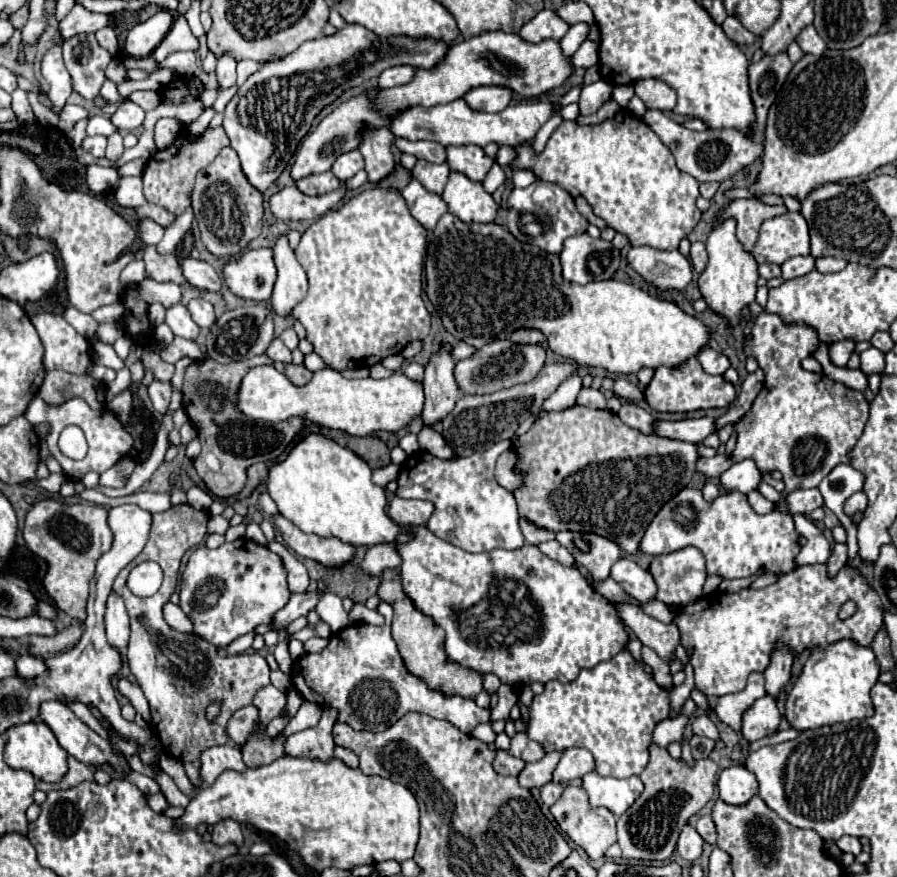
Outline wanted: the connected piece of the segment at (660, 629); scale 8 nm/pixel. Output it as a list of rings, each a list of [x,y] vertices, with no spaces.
[[[614,604],[620,612],[620,618],[632,628],[636,638],[644,644],[656,650],[656,654],[664,662],[672,662],[676,658],[676,646],[680,632],[674,624],[662,624],[652,616],[646,616],[638,606],[630,604]]]

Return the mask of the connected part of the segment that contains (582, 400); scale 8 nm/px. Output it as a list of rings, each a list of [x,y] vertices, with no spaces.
[[[582,388],[578,394],[578,402],[580,406],[588,406],[588,408],[596,408],[596,410],[604,410],[606,408],[606,398],[600,390],[594,388]]]

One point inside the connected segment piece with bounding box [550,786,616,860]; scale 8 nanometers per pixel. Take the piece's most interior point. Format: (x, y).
(594, 829)

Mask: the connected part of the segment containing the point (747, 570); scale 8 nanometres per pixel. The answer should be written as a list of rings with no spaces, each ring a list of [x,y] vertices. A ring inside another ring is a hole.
[[[684,488],[676,498],[666,502],[656,518],[650,522],[640,550],[650,556],[670,554],[686,546],[696,546],[708,564],[708,574],[720,574],[722,578],[746,578],[760,566],[766,566],[768,574],[788,574],[796,568],[794,556],[800,552],[796,544],[796,530],[792,516],[770,512],[756,514],[746,496],[740,492],[728,492],[718,496],[712,504],[702,498],[700,490]]]

